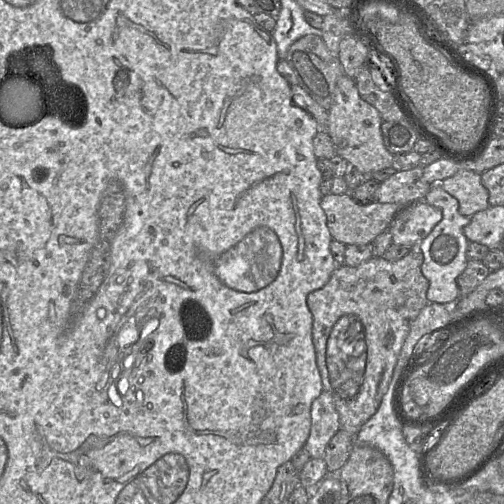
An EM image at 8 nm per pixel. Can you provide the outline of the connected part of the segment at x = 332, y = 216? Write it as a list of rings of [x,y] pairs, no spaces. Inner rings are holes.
[[[350,193],[328,194],[321,199],[321,207],[327,217],[327,226],[333,239],[350,244],[370,244],[380,233],[389,229],[392,220],[402,206],[396,203],[373,201],[368,204],[356,202]]]

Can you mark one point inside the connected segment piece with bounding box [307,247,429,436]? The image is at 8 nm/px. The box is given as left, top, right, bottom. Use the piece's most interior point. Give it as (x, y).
(361, 317)

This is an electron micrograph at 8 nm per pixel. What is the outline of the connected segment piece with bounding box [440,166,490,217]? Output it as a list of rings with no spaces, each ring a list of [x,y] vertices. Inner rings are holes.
[[[469,166],[462,167],[440,184],[446,192],[458,200],[459,212],[464,216],[471,217],[490,206],[489,193],[481,181],[481,173]]]

